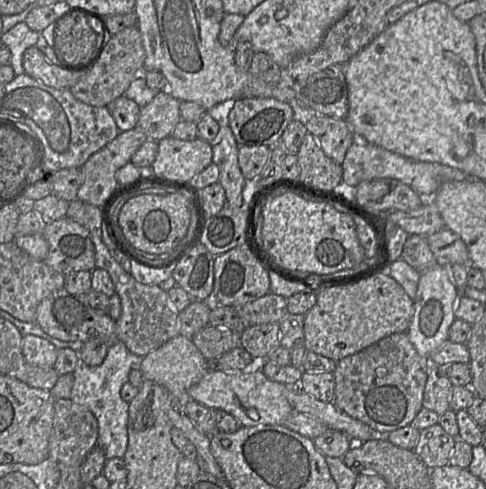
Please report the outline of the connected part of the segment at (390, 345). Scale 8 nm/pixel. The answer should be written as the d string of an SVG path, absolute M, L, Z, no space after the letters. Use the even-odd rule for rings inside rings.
M407 332L393 333L337 362L333 372L334 404L371 427L377 436L386 436L410 425L423 408L429 364L429 358L417 352Z

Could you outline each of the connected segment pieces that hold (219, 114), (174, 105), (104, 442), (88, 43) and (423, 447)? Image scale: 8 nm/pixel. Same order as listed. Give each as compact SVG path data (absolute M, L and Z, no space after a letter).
M226 101L212 107L207 112L220 124L220 130L211 144L212 161L220 171L219 183L225 190L227 205L242 207L242 191L245 178L238 163L239 145L228 125L228 115L234 101Z
M163 90L149 104L140 108L137 126L144 131L148 140L160 141L170 136L181 121L180 103L168 90Z
M117 340L109 345L107 356L100 365L88 366L79 360L73 373L60 375L54 387L49 390L55 399L71 399L77 404L86 406L95 415L98 421L97 446L103 450L106 459L123 458L127 450L129 403L122 399L120 392L122 386L129 382L130 371L135 367L140 367L142 358L132 353L123 342Z
M71 12L55 25L53 45L58 57L66 63L87 62L96 44L97 35L81 12Z
M439 424L420 431L414 452L429 469L449 464L456 439L448 434Z

